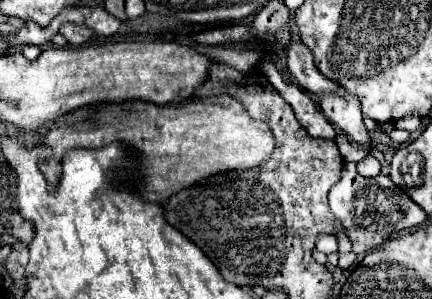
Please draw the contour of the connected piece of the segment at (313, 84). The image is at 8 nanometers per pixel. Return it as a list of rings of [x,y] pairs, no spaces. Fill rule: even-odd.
[[[290,41],[286,52],[287,69],[304,90],[308,90],[312,94],[338,90],[336,82],[332,82],[324,74],[320,74],[320,70],[314,66],[312,52],[302,42]]]

